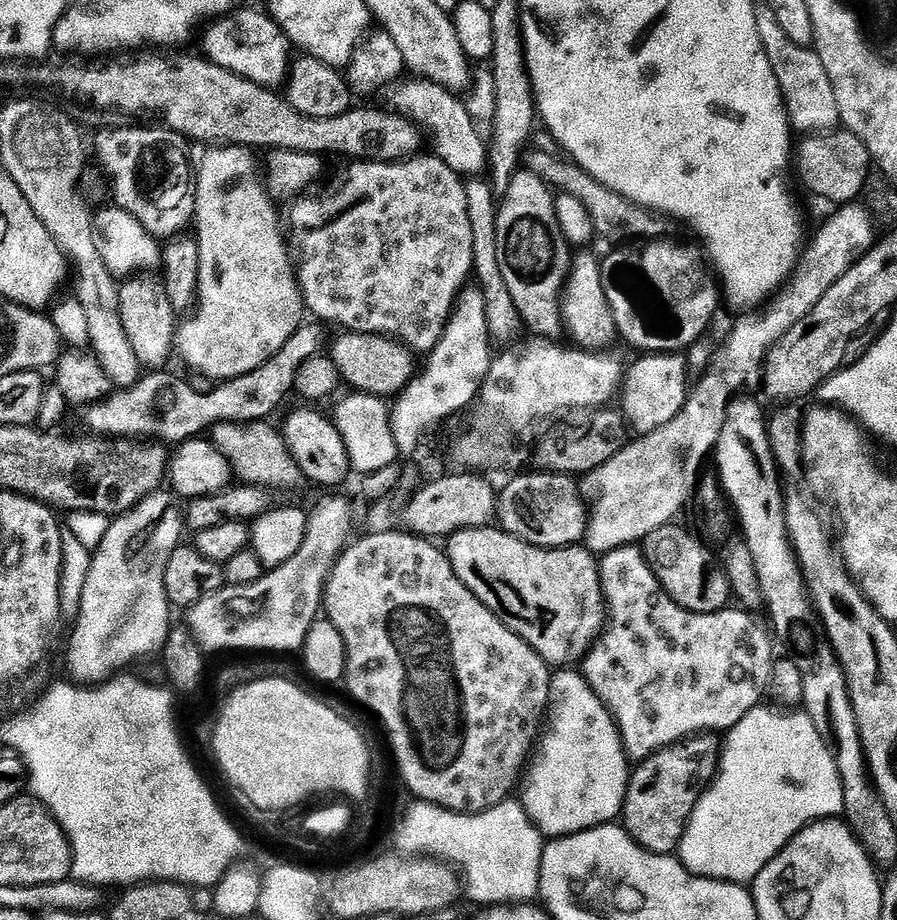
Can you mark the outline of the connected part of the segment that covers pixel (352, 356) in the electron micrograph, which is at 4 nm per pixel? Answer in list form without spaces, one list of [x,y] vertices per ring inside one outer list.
[[[348,332],[330,349],[332,361],[338,366],[341,381],[357,393],[395,398],[404,387],[412,383],[418,372],[418,364],[412,361],[413,353],[399,340],[379,334]]]

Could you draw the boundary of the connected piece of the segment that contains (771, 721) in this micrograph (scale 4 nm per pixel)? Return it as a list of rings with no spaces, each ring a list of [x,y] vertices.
[[[765,706],[751,708],[745,716],[738,721],[727,733],[726,739],[722,744],[722,755],[720,767],[717,771],[715,780],[708,785],[700,801],[696,804],[696,809],[692,812],[692,817],[688,819],[688,829],[684,831],[684,836],[680,840],[678,849],[679,859],[685,868],[693,876],[704,876],[708,880],[722,880],[725,884],[738,884],[748,886],[755,881],[756,876],[761,872],[780,851],[787,846],[793,838],[802,831],[806,825],[815,824],[818,820],[836,818],[844,812],[844,784],[840,780],[840,769],[837,759],[831,747],[827,748],[825,737],[818,734],[814,722],[807,714],[800,716],[778,716],[770,712]]]

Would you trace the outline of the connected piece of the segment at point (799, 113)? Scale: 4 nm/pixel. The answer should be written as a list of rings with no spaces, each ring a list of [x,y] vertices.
[[[770,14],[757,15],[756,21],[758,22],[758,34],[762,38],[762,46],[778,78],[780,92],[784,95],[789,125],[797,133],[808,132],[804,134],[824,134],[829,130],[839,129],[841,123],[838,102],[834,98],[834,86],[830,86],[830,78],[816,51],[811,47],[799,48],[790,42],[786,34],[782,34],[782,28]]]

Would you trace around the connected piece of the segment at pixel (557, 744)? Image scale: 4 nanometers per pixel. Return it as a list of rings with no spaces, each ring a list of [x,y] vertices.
[[[560,670],[557,671],[560,672],[557,676],[555,673],[551,677],[548,685],[546,731],[539,745],[540,753],[538,748],[527,769],[526,783],[523,785],[524,813],[548,838],[571,836],[574,832],[584,832],[588,828],[599,828],[602,824],[613,823],[623,813],[624,799],[628,793],[630,760],[625,753],[624,741],[620,738],[616,721],[607,706],[596,697],[596,691],[589,686],[583,675],[579,671],[568,671],[572,670]]]

